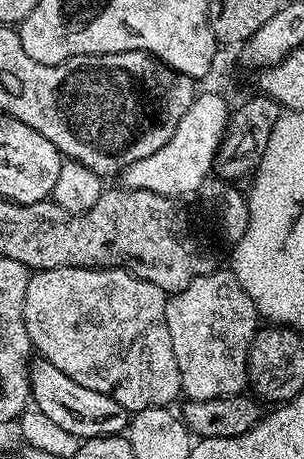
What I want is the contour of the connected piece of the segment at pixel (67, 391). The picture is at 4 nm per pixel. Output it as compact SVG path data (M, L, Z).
M38 357L29 364L30 394L40 403L43 415L53 424L74 434L78 440L120 435L127 430L128 413L112 397L104 393L96 393L96 389L84 389L84 385L76 385L72 377L60 373L56 365Z

